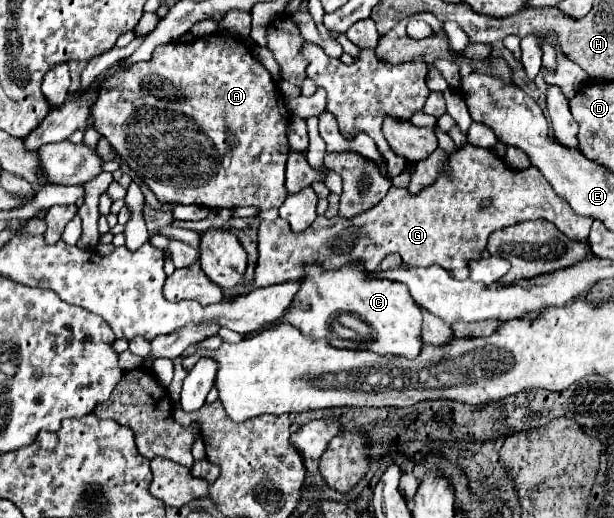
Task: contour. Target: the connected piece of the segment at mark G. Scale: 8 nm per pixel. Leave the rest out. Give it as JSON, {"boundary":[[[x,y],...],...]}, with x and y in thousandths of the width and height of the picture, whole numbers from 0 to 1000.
{"boundary":[[[759,280],[746,288],[739,299],[733,299],[733,338],[713,342],[713,349],[694,361],[687,373],[668,376],[661,365],[635,361],[629,380],[596,411],[586,411],[573,423],[524,419],[524,434],[518,434],[518,461],[482,461],[482,454],[472,446],[463,423],[450,423],[443,431],[427,427],[420,438],[420,504],[417,504],[414,546],[394,569],[463,542],[489,542],[498,531],[495,523],[498,512],[524,512],[534,523],[534,519],[554,519],[567,508],[590,508],[593,523],[606,527],[616,519],[619,504],[632,488],[651,488],[661,512],[684,512],[684,515],[717,512],[739,539],[759,539],[762,504],[782,500],[782,488],[792,481],[792,465],[801,446],[860,423],[889,423],[902,431],[919,454],[925,454],[925,461],[938,461],[938,465],[954,465],[958,446],[964,438],[964,423],[938,415],[932,400],[925,400],[925,388],[912,384],[912,376],[899,369],[899,357],[879,338],[879,330],[873,330],[873,322],[837,330],[805,292]]]}

